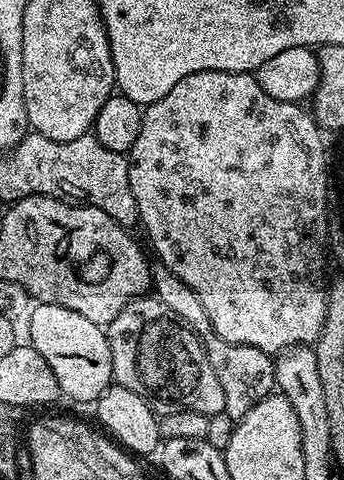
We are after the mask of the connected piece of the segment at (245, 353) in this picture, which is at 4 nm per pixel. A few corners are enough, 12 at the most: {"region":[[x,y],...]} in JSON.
{"region":[[161,263],[152,293],[184,319],[238,422],[275,392],[275,358],[220,339],[188,287]]}

